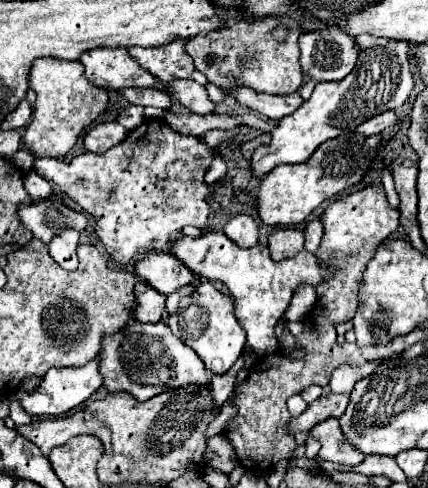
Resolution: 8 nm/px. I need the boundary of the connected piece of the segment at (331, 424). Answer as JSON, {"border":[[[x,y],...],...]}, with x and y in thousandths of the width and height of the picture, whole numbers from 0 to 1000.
{"border":[[[769,857],[750,869],[741,869],[727,885],[750,906],[750,939],[769,947],[792,947],[811,955],[834,955],[853,943],[853,930],[839,926],[815,902],[806,902],[806,889],[792,877],[792,865],[783,857]]]}

